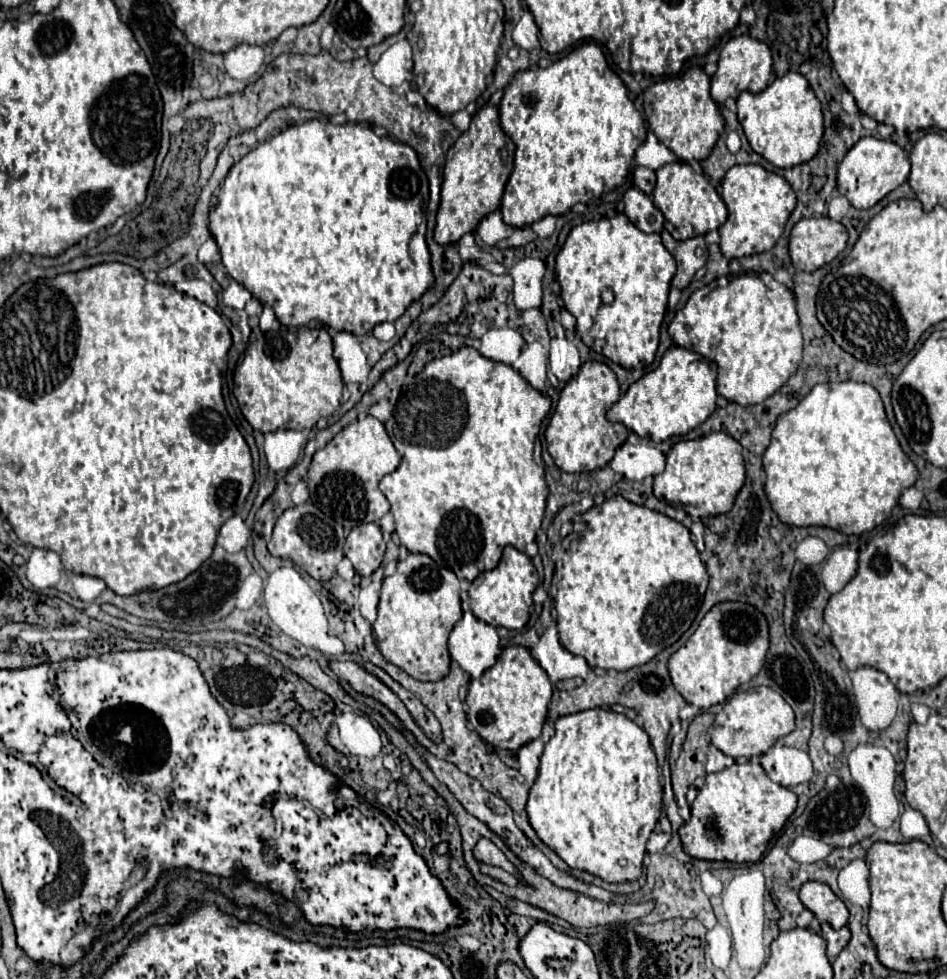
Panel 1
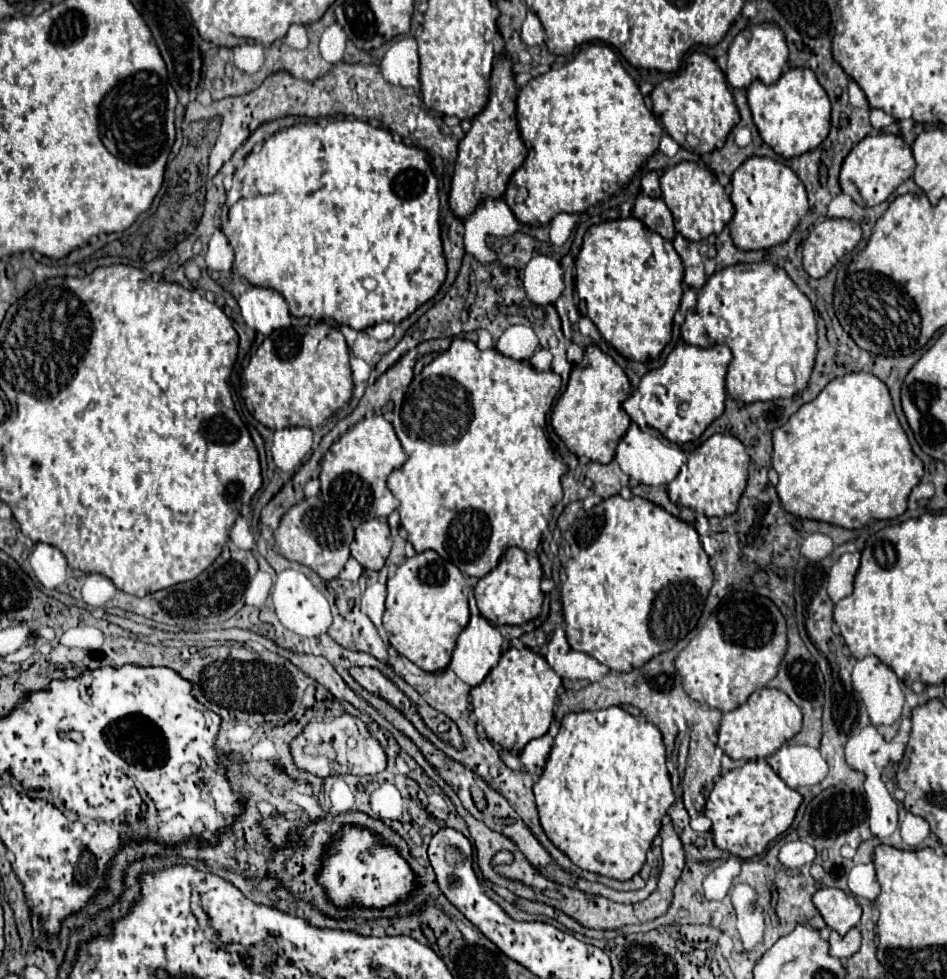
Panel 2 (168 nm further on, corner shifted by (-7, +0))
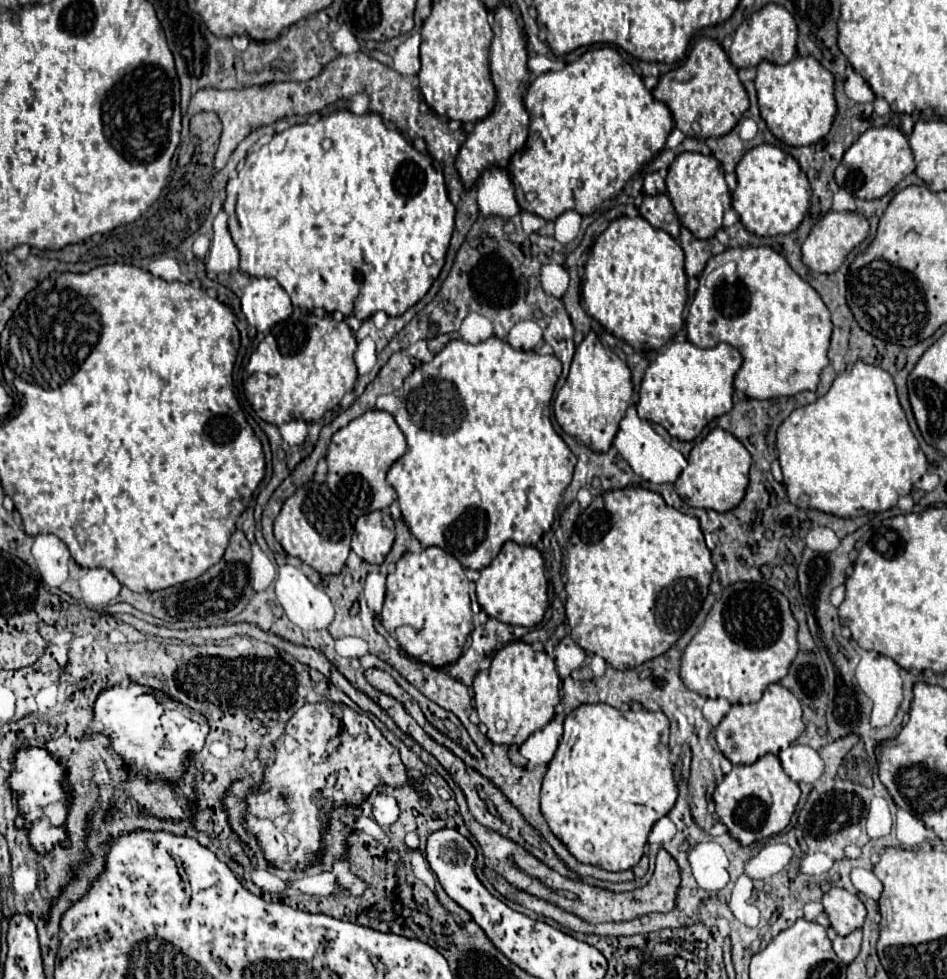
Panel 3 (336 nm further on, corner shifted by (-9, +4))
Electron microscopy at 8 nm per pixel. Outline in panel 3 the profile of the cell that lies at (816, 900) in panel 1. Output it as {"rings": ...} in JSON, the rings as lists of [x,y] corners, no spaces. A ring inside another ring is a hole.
{"rings":[[[830,888],[822,896],[824,912],[830,918],[830,926],[836,934],[846,936],[856,928],[862,928],[866,918],[866,908],[856,894],[850,894],[844,888]]]}

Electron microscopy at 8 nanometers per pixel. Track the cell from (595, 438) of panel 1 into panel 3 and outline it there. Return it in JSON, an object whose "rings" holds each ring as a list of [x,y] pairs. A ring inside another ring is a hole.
{"rings":[[[590,332],[584,336],[582,344],[576,346],[566,384],[554,400],[554,416],[566,434],[582,440],[582,444],[594,452],[608,452],[620,428],[620,420],[626,416],[632,394],[632,374],[628,366]]]}

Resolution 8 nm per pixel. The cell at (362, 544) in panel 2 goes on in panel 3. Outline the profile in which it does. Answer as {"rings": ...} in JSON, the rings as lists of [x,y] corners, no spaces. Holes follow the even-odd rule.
{"rings":[[[388,512],[360,516],[354,526],[352,550],[368,564],[382,564],[394,544],[394,522]]]}

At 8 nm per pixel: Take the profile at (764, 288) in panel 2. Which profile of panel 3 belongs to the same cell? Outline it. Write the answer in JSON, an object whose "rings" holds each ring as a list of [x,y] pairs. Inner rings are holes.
{"rings":[[[760,246],[760,248],[730,248],[730,250],[724,250],[722,254],[714,256],[708,266],[704,268],[704,272],[700,274],[700,286],[696,290],[696,296],[690,304],[690,314],[686,318],[686,330],[688,330],[688,340],[700,348],[712,348],[716,346],[718,342],[728,342],[730,346],[734,346],[740,354],[742,354],[742,366],[734,378],[734,388],[742,390],[748,398],[756,398],[756,400],[766,400],[766,398],[780,398],[780,396],[794,396],[798,392],[804,392],[804,390],[816,390],[818,386],[818,378],[820,378],[820,372],[824,366],[828,366],[828,358],[826,358],[826,352],[828,352],[828,344],[830,344],[830,334],[832,334],[832,322],[830,322],[830,312],[828,308],[824,306],[824,302],[820,300],[818,292],[808,284],[804,282],[792,268],[790,264],[786,262],[784,256],[780,256],[778,252],[774,252],[772,248],[766,248],[766,246]]]}

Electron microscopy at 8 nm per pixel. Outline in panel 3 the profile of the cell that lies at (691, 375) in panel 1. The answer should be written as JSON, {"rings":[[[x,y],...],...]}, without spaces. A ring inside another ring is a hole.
{"rings":[[[688,340],[670,344],[644,372],[636,404],[638,416],[662,424],[672,438],[694,440],[710,420],[732,410],[732,380],[740,364],[740,352],[724,342],[714,348],[698,348]]]}

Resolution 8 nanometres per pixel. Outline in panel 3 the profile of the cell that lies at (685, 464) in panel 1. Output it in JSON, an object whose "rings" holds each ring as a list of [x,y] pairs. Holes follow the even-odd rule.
{"rings":[[[714,428],[700,444],[692,448],[688,454],[688,466],[682,470],[674,488],[678,496],[694,508],[728,512],[740,504],[748,486],[748,468],[750,468],[750,452],[738,442],[738,438],[722,428]]]}

